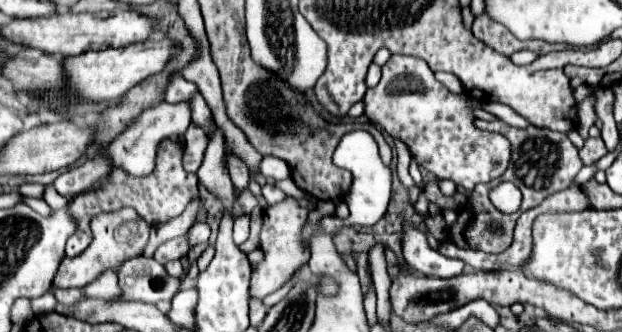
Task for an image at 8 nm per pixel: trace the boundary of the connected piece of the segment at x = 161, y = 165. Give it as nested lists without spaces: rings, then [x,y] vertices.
[[[166,138],[160,144],[156,168],[152,174],[148,174],[144,178],[132,178],[132,176],[124,174],[122,170],[118,170],[118,172],[114,172],[114,178],[110,180],[110,184],[116,184],[116,186],[108,186],[102,192],[88,192],[88,194],[76,196],[70,204],[70,210],[78,222],[78,230],[66,244],[66,256],[70,256],[70,258],[78,256],[90,246],[90,240],[92,240],[90,220],[96,214],[114,212],[114,210],[124,208],[124,206],[132,206],[140,214],[142,220],[146,220],[150,226],[154,226],[154,224],[164,224],[164,222],[180,216],[188,208],[190,202],[198,200],[200,210],[198,210],[196,222],[206,222],[206,208],[204,208],[204,204],[200,200],[200,192],[198,192],[198,176],[186,172],[182,166],[182,156],[184,156],[182,142],[184,142],[182,138],[172,138],[172,140]]]

